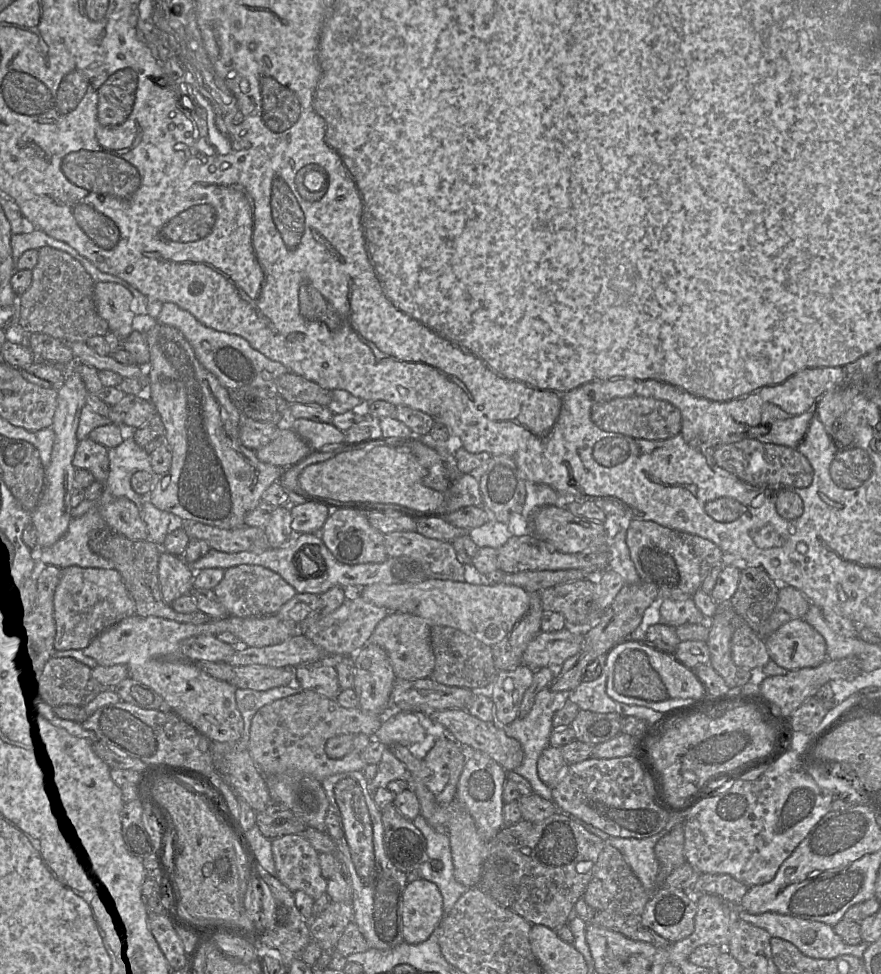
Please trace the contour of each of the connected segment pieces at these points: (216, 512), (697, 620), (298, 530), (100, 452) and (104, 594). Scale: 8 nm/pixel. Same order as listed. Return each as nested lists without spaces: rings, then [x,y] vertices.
[[[157,323],[145,333],[145,337],[150,351],[150,361],[146,366],[146,395],[162,419],[166,445],[172,452],[169,472],[154,475],[154,486],[146,499],[159,510],[172,514],[181,523],[203,523],[222,529],[243,527],[245,516],[258,506],[264,491],[281,480],[285,469],[260,461],[256,451],[241,443],[241,414],[232,402],[229,390],[201,365],[192,346],[178,329]]]
[[[663,599],[660,607],[663,624],[678,627],[684,624],[705,624],[707,618],[690,599]]]
[[[307,501],[291,505],[292,529],[296,534],[320,534],[327,518],[336,508]]]
[[[86,438],[79,441],[72,462],[76,470],[87,470],[104,484],[109,475],[108,448]]]
[[[63,568],[52,600],[54,650],[83,650],[103,631],[135,614],[135,602],[115,570]]]

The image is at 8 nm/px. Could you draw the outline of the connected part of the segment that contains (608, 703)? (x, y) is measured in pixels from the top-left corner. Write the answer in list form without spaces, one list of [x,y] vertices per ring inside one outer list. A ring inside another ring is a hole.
[[[601,674],[595,680],[581,682],[570,691],[569,698],[578,705],[580,710],[589,710],[596,713],[615,712],[616,701],[606,693],[607,677]]]

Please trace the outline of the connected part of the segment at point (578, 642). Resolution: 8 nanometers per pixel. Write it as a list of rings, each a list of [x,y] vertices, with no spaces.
[[[570,628],[557,632],[540,632],[523,653],[523,665],[531,670],[560,666],[577,654],[584,640],[584,629]]]

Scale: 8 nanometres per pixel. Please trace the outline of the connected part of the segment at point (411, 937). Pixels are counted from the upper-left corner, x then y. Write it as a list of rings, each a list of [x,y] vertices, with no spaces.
[[[421,878],[409,882],[402,900],[404,942],[420,944],[426,941],[443,918],[443,897],[438,886]]]

